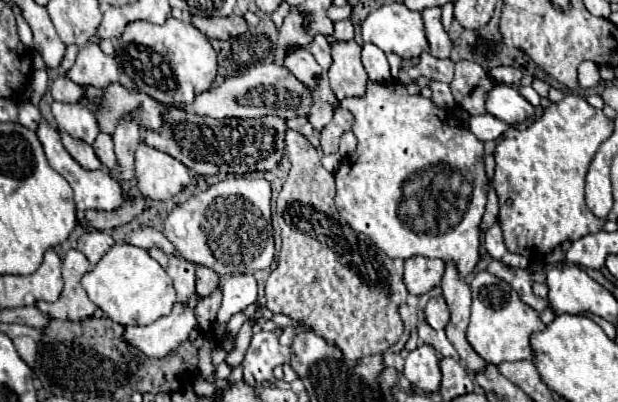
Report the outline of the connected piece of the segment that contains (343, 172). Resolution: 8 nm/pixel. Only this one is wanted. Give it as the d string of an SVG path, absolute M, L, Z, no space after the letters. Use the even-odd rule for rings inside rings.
M368 82L362 96L344 98L340 108L348 108L356 118L358 148L350 160L342 160L336 170L336 208L352 230L366 234L388 258L408 260L412 256L442 258L454 264L466 278L480 258L480 220L486 206L488 178L484 172L484 144L462 124L448 116L430 98L408 94L402 82ZM472 176L472 192L458 192L460 182Z

